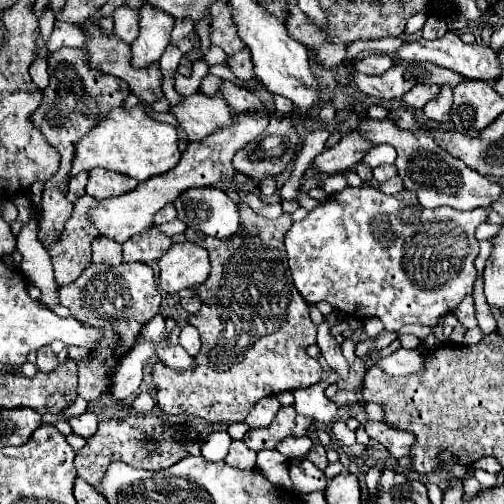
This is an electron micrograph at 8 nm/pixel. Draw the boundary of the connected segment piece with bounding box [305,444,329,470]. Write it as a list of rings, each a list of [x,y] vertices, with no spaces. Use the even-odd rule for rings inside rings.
[[[313,444],[313,448],[307,452],[307,456],[305,456],[307,460],[311,460],[319,470],[325,470],[327,468],[327,458],[325,458],[325,446],[321,446],[321,444]]]

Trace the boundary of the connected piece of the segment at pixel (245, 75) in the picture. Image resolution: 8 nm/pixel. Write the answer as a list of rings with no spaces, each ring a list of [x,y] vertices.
[[[245,50],[245,52],[239,52],[237,56],[229,56],[229,68],[233,70],[233,74],[241,80],[249,80],[249,78],[255,78],[255,72],[253,72],[253,62],[251,62],[251,52]]]

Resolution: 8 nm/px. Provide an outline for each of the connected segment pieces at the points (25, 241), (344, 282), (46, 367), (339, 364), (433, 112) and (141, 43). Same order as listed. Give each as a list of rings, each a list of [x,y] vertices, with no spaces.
[[[33,212],[29,222],[21,228],[17,236],[17,250],[21,252],[21,270],[35,280],[35,286],[41,288],[41,302],[45,306],[53,306],[59,302],[59,286],[51,276],[51,260],[47,250],[37,240],[37,214]]]
[[[349,186],[313,208],[305,220],[293,222],[285,234],[285,250],[295,288],[309,304],[325,300],[335,310],[347,312],[357,320],[375,316],[383,322],[385,330],[399,330],[405,324],[435,326],[443,314],[453,312],[457,304],[473,292],[477,280],[473,260],[479,254],[475,228],[485,222],[485,216],[485,208],[459,212],[439,206],[427,210],[421,208],[415,194],[407,190],[387,196],[369,186]]]
[[[43,346],[41,350],[37,350],[37,368],[39,368],[39,372],[47,374],[47,372],[53,372],[57,366],[59,366],[59,358],[49,346]]]
[[[323,322],[321,326],[317,326],[317,344],[319,344],[321,354],[327,360],[329,368],[335,370],[341,380],[347,380],[349,378],[349,364],[343,358],[341,348],[335,344],[335,338],[329,336],[329,322]]]
[[[441,88],[441,94],[437,98],[433,98],[433,100],[429,100],[423,106],[423,114],[429,120],[435,120],[439,124],[447,124],[449,122],[451,104],[453,104],[453,92],[451,92],[451,88]]]
[[[147,4],[139,16],[139,36],[131,44],[131,66],[149,68],[151,64],[157,64],[165,52],[175,20],[171,20],[165,12],[159,12],[159,8],[151,8],[151,4]]]

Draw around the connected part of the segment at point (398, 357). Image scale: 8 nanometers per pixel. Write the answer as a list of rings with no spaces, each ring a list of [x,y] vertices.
[[[399,348],[387,358],[377,360],[377,366],[387,374],[387,376],[407,376],[413,372],[419,372],[423,368],[423,350],[405,350]]]

